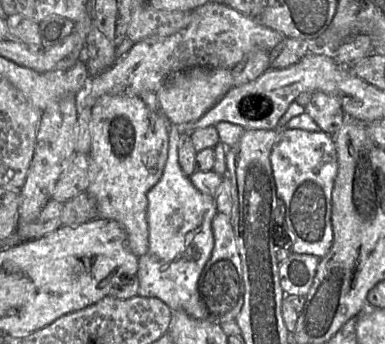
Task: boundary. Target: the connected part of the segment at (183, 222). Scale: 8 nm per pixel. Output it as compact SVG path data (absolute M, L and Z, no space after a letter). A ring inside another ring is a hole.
M175 124L169 127L168 157L160 180L147 192L147 223L149 230L148 251L138 259L139 280L137 295L156 297L163 301L172 311L183 310L196 319L205 319L199 299L197 284L203 268L211 257L214 248L212 220L217 215L215 198L203 194L191 183L178 162L178 141L182 133Z

